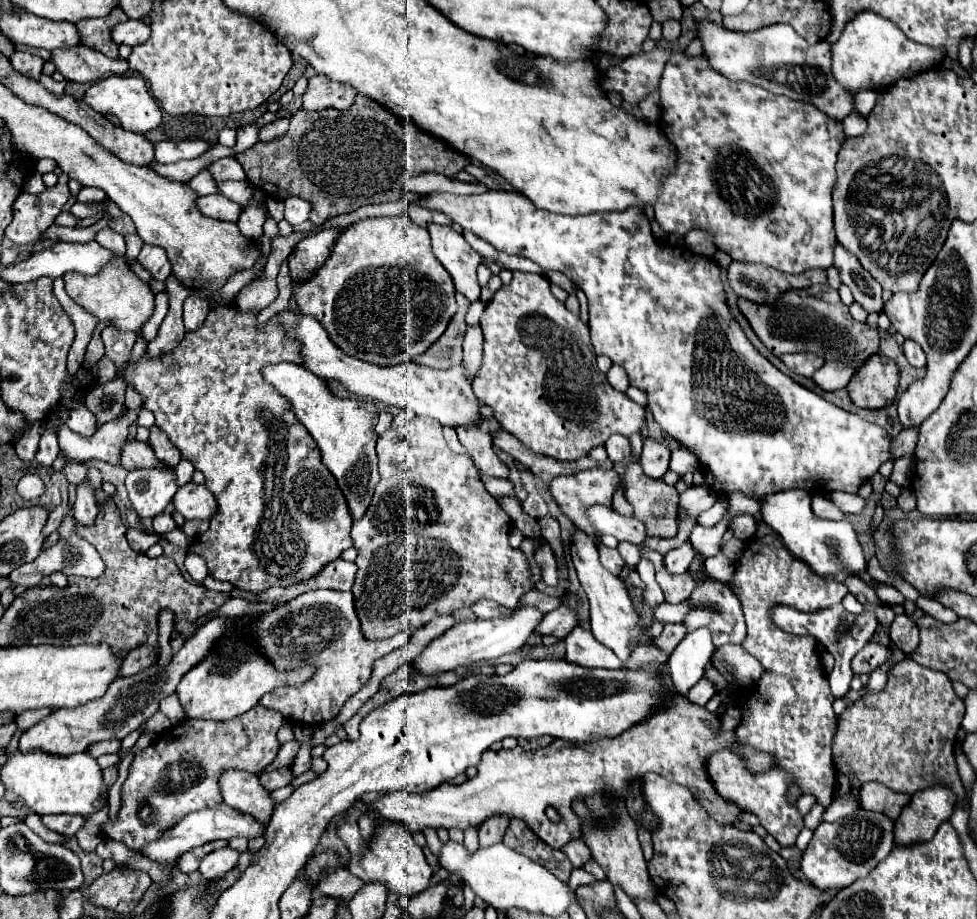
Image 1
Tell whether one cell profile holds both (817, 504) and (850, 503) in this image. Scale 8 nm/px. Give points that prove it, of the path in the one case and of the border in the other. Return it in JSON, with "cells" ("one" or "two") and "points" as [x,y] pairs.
{"cells":"two","points":[[828,496],[831,502],[841,512],[844,512],[845,516]]}

